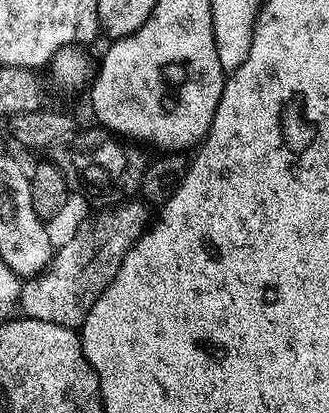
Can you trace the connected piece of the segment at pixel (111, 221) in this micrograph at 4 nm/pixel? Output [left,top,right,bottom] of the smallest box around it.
[20,198,152,329]

